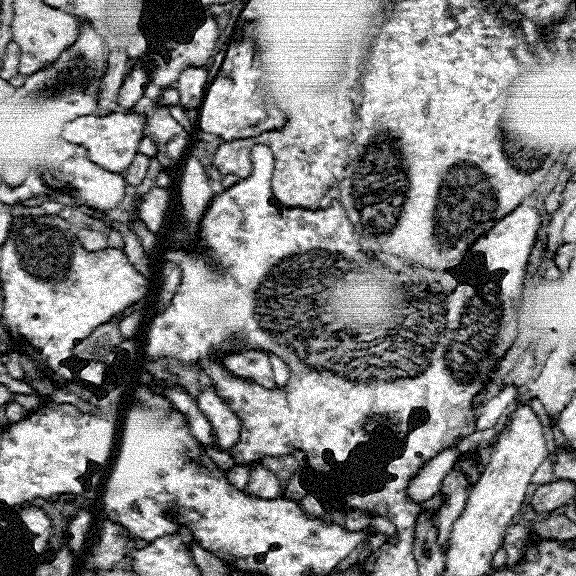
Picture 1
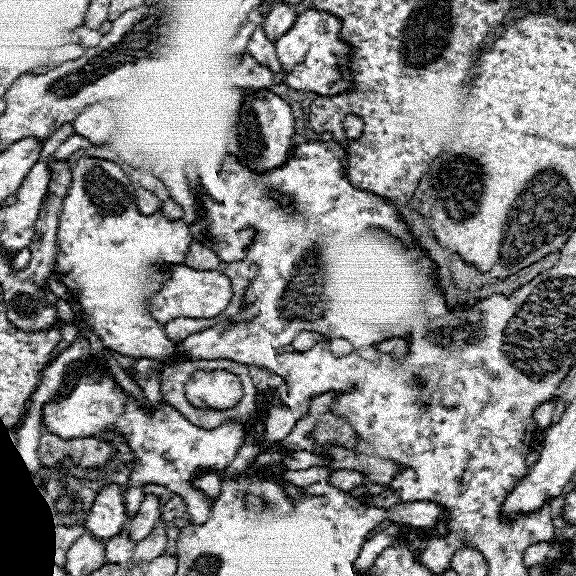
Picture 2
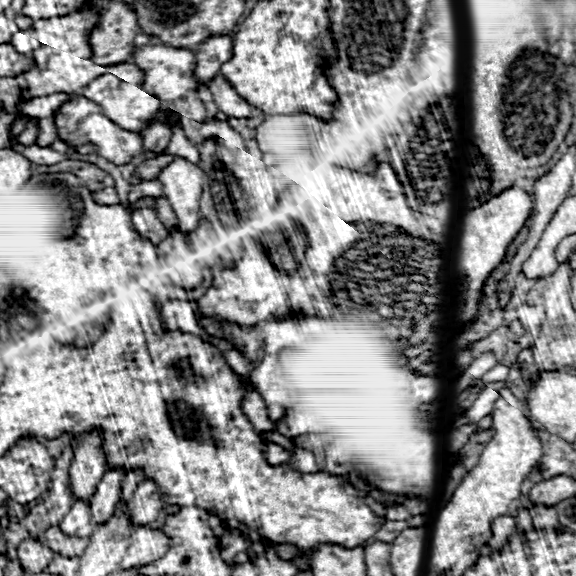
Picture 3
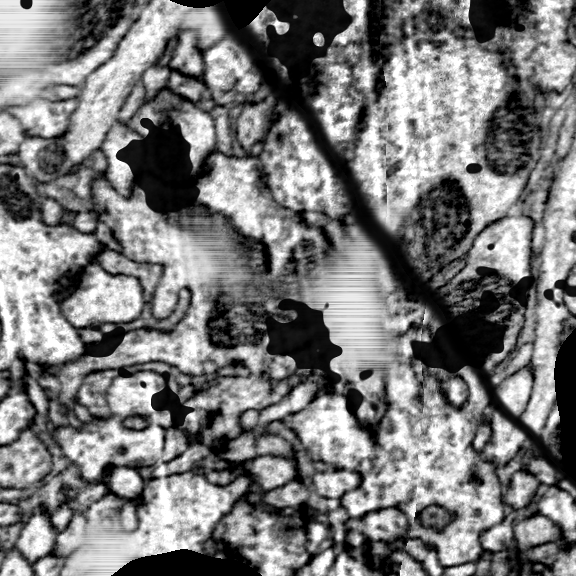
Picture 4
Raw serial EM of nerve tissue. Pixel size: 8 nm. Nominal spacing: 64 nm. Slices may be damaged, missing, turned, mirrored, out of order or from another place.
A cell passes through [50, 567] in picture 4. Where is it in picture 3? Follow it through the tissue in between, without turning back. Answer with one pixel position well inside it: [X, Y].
[109, 491]

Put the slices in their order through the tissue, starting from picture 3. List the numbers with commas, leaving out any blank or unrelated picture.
3, 1, 2, 4

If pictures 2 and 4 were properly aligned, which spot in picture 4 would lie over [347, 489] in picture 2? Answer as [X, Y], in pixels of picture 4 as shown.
[292, 507]

